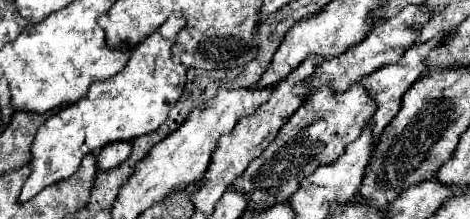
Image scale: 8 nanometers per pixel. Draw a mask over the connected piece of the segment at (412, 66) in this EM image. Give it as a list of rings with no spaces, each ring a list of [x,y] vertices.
[[[439,33],[439,35],[435,35],[431,41],[425,41],[425,43],[421,43],[421,45],[411,45],[411,47],[403,53],[403,57],[401,57],[397,63],[393,63],[393,65],[383,65],[381,69],[373,71],[369,77],[365,77],[365,79],[361,81],[361,83],[365,85],[365,89],[371,93],[371,97],[377,101],[377,111],[375,111],[375,115],[373,115],[373,137],[375,137],[375,139],[377,139],[379,133],[391,123],[391,119],[399,113],[403,93],[405,93],[423,73],[427,73],[429,67],[425,65],[425,61],[427,61],[427,57],[429,57],[429,51],[431,51],[433,47],[437,47],[443,37],[445,37],[445,35]]]

